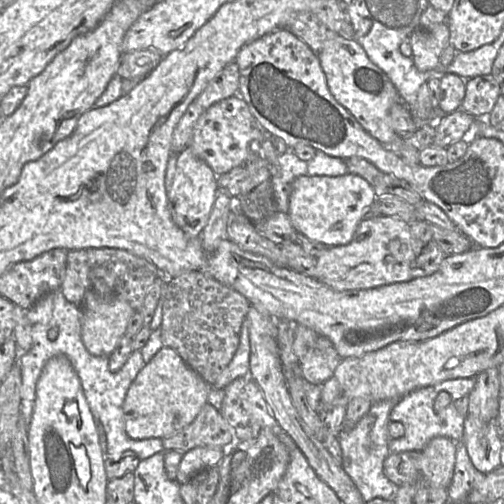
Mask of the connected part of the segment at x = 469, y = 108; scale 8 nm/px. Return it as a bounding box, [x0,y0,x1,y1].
[461,75,500,119]

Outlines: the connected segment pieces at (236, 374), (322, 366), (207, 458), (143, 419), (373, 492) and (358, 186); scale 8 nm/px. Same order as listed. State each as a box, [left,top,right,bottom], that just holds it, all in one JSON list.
[[211,318,250,389],[293,324,342,385],[177,446,224,483],[123,347,208,440],[338,400,398,502],[287,174,375,247]]

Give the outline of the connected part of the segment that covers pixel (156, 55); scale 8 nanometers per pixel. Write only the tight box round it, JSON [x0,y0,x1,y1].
[115,49,163,79]

